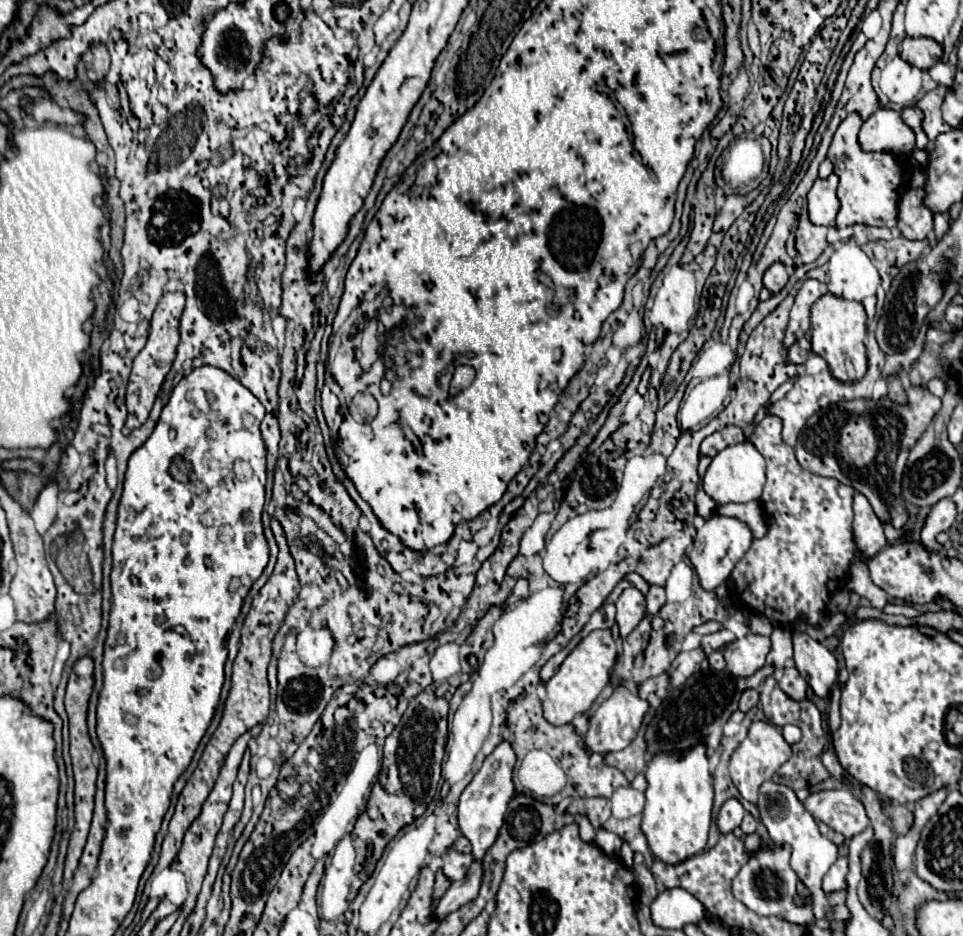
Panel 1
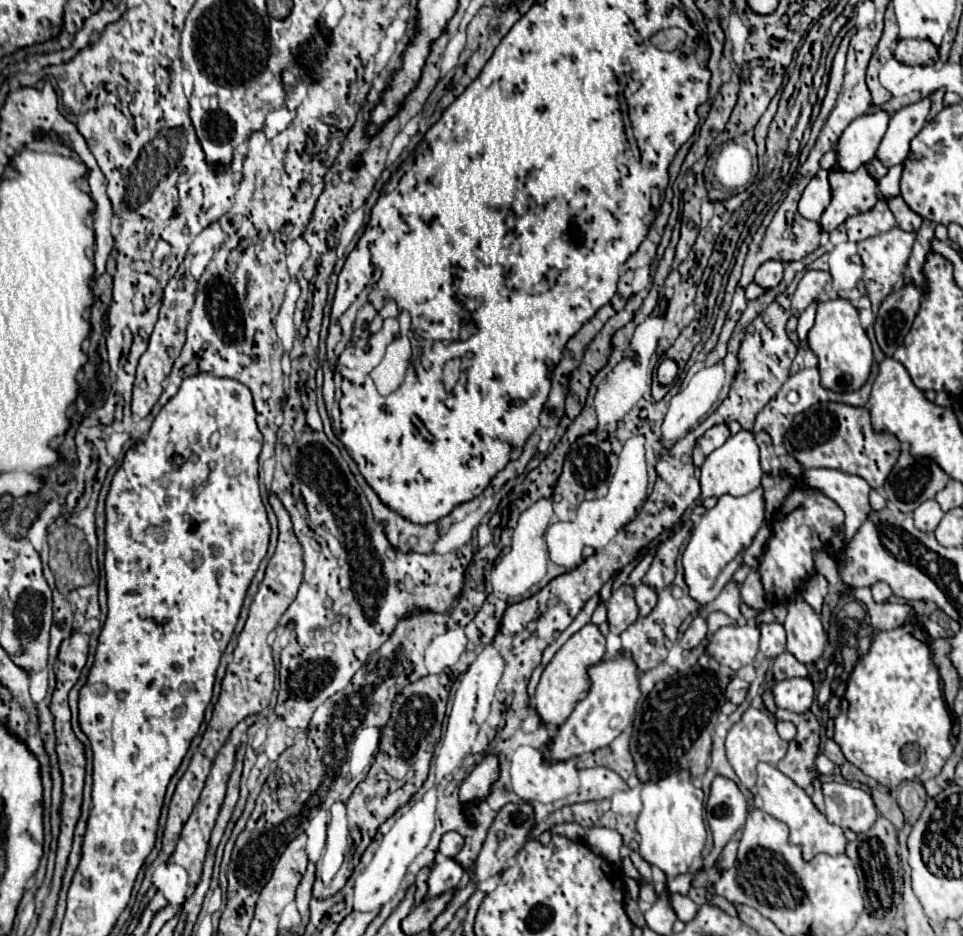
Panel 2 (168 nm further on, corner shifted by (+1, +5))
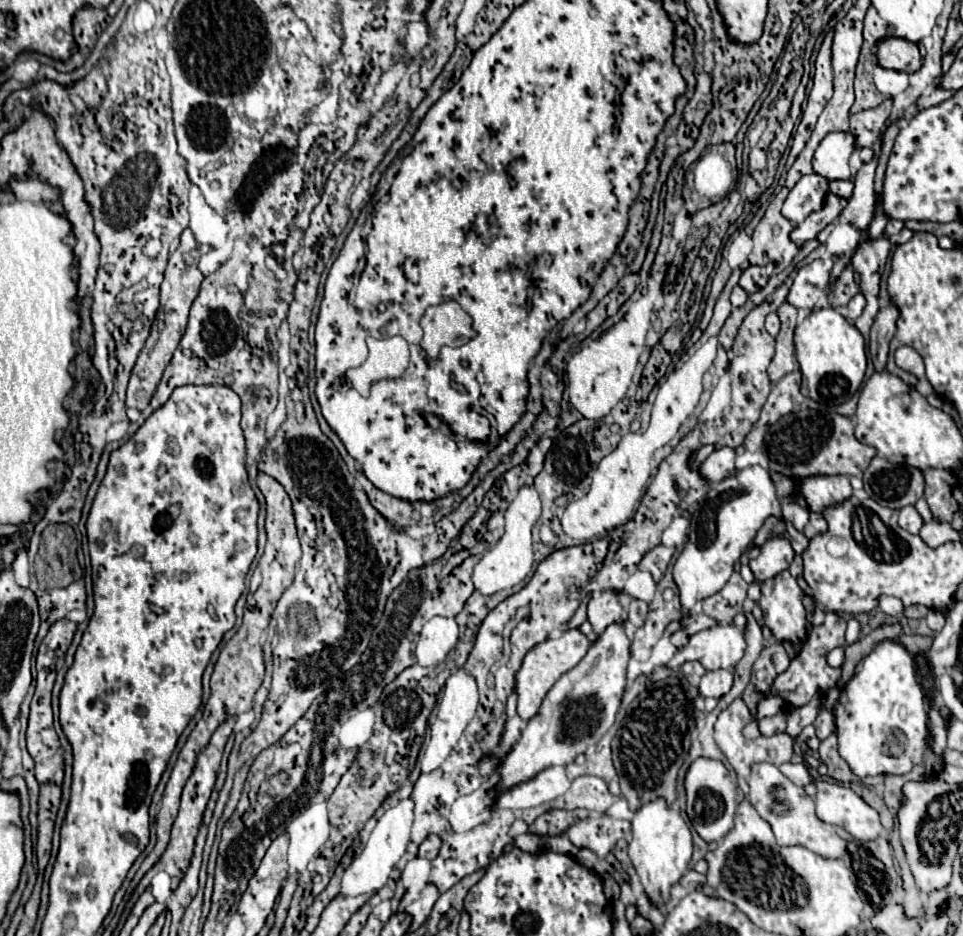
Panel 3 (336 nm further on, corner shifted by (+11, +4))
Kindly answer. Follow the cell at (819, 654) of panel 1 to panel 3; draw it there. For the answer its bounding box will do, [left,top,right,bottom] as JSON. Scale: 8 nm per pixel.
[761,571,809,643]

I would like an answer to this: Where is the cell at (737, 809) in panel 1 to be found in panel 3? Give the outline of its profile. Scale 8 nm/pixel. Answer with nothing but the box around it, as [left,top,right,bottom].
[685,759,737,841]

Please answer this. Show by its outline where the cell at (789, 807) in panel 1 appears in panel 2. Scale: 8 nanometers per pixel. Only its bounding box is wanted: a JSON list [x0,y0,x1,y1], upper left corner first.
[757,762,847,860]

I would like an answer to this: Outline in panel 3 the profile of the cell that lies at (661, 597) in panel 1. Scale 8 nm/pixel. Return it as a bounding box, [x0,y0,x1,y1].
[627,599,647,627]

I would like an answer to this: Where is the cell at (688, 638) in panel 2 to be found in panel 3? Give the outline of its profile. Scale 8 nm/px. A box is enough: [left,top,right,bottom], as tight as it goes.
[673,465,781,617]

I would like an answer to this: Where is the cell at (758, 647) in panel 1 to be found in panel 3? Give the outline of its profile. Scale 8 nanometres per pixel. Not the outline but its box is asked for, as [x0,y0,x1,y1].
[669,625,745,671]

